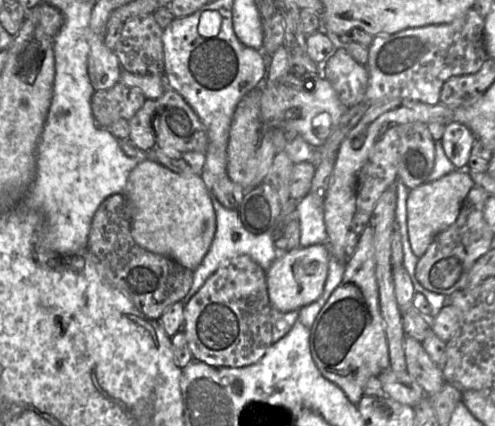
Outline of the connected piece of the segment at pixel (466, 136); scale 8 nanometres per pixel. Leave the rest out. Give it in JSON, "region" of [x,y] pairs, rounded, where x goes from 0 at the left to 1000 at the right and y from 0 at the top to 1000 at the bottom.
{"region":[[[919,284],[901,291],[889,326],[901,366],[921,397],[943,392],[960,329],[960,317],[943,296]]]}

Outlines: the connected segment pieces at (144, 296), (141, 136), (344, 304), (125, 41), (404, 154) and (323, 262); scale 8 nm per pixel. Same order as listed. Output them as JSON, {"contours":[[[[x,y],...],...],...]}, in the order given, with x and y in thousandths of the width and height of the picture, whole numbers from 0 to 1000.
{"contours":[[[[253,455],[216,462],[188,507],[178,587],[192,601],[196,634],[210,662],[253,690],[297,744],[321,751],[343,716],[366,707],[380,688],[392,636],[281,577],[267,556],[265,526],[265,486]]],[[[295,232],[289,249],[259,284],[261,326],[287,357],[307,354],[315,340],[307,277],[317,251],[315,235]]],[[[743,528],[725,552],[715,596],[701,610],[689,664],[669,688],[626,770],[626,822],[638,859],[653,885],[681,904],[701,937],[717,951],[735,930],[733,913],[743,890],[764,885],[788,859],[786,817],[778,756],[768,728],[758,629],[756,547]]],[[[307,33],[253,49],[228,115],[244,162],[285,178],[331,176],[327,82],[329,68]]],[[[853,286],[804,291],[802,305],[804,420],[830,446],[863,427],[879,380],[879,331]]],[[[657,570],[562,592],[562,603],[537,638],[547,718],[568,732],[584,732],[604,728],[638,707],[653,688],[663,624],[665,577]]]]}

